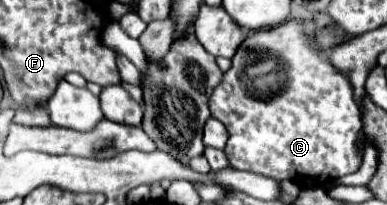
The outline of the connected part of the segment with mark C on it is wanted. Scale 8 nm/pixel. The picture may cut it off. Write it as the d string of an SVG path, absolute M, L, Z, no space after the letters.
M297 19L249 35L233 57L231 69L209 99L211 117L221 121L229 133L225 155L235 169L253 171L277 181L291 179L303 187L323 187L333 179L355 173L361 165L355 137L361 131L361 113L353 101L353 87L329 61L325 61L305 35Z

